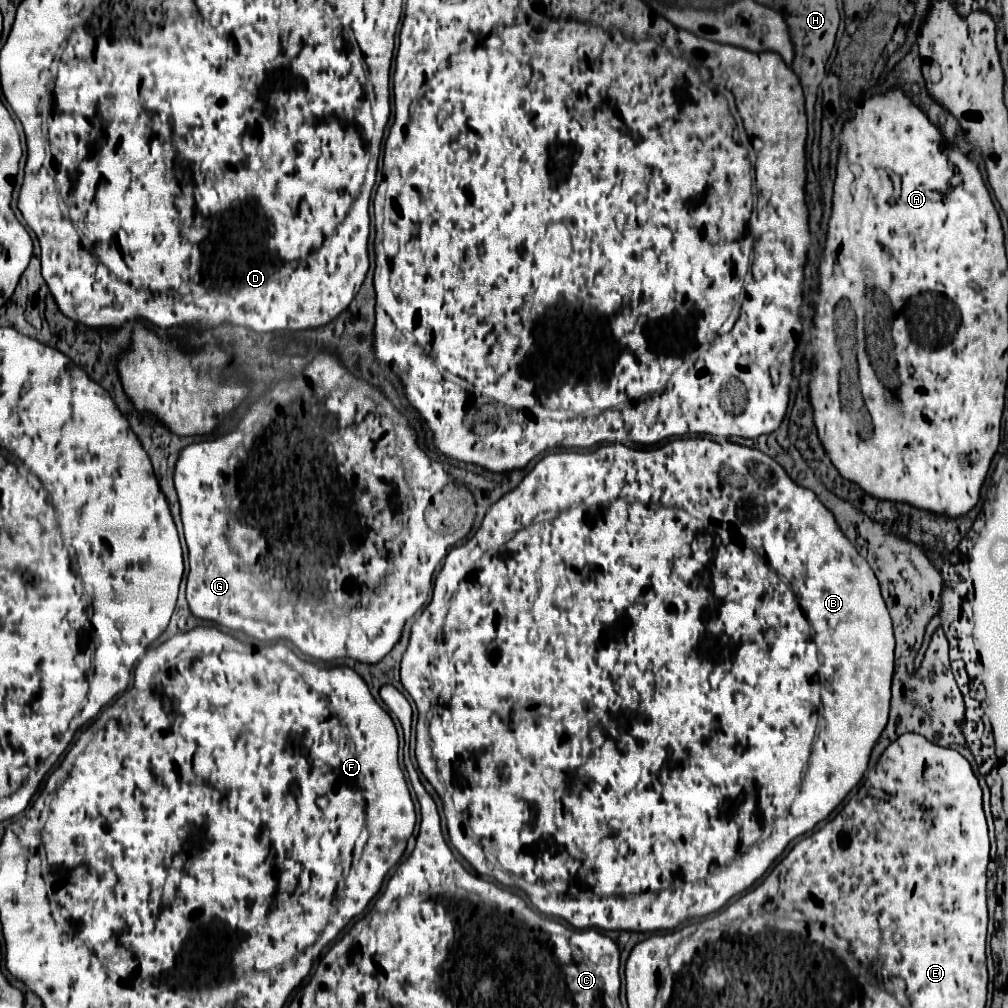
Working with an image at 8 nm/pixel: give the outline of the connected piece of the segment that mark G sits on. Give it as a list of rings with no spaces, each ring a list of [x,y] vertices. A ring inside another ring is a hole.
[[[320,352],[314,358],[314,362],[310,362],[306,366],[302,378],[296,378],[292,382],[274,384],[272,390],[268,392],[268,396],[262,398],[260,402],[256,402],[246,412],[244,420],[240,422],[240,426],[232,434],[218,438],[218,440],[190,444],[188,448],[184,448],[180,452],[178,462],[176,462],[174,484],[176,484],[176,492],[178,492],[178,500],[180,500],[180,514],[182,514],[184,536],[186,536],[186,544],[188,544],[190,571],[187,577],[186,598],[188,598],[192,614],[202,620],[218,622],[230,630],[242,630],[244,634],[254,636],[262,642],[286,638],[304,654],[318,658],[318,660],[324,660],[324,662],[330,662],[334,658],[354,658],[354,660],[366,662],[366,664],[380,662],[392,650],[392,646],[400,640],[404,622],[408,618],[412,618],[418,612],[418,608],[422,608],[426,604],[428,594],[432,590],[432,574],[434,574],[436,566],[444,560],[448,550],[470,532],[472,520],[474,520],[472,494],[460,482],[452,480],[442,470],[442,466],[438,462],[432,462],[416,446],[414,432],[406,426],[404,418],[392,408],[392,404],[380,392],[376,392],[370,384],[366,384],[360,378],[354,378],[340,364],[340,360],[330,352]],[[230,476],[238,478],[238,494],[242,498],[240,512],[238,512],[238,516],[234,514],[232,518],[226,514],[226,500],[224,500],[224,492],[222,492],[222,486],[228,482]],[[436,498],[438,498],[438,524],[434,530],[432,526],[426,524],[426,518],[430,518],[428,510],[432,508]],[[228,522],[236,522],[234,532],[228,530],[230,528]],[[244,528],[248,530],[246,536],[242,532]],[[328,584],[338,584],[338,588],[342,588],[346,592],[346,600],[352,596],[352,604],[330,606],[328,598],[326,598]],[[358,594],[360,594],[360,604],[356,604]]]

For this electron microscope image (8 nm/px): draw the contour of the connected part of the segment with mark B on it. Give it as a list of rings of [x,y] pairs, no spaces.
[[[682,438],[682,440],[670,440],[670,442],[666,442],[666,444],[662,444],[662,446],[656,446],[656,448],[630,448],[630,446],[624,446],[624,444],[606,444],[606,446],[598,446],[598,448],[596,448],[596,450],[590,450],[590,452],[556,452],[556,454],[548,454],[548,456],[544,456],[544,458],[542,458],[542,460],[540,460],[540,462],[538,462],[538,464],[536,464],[536,466],[534,466],[534,470],[532,470],[532,472],[528,472],[528,474],[526,474],[526,476],[524,476],[524,480],[522,480],[522,482],[520,482],[520,484],[518,484],[518,486],[516,486],[516,488],[514,488],[514,490],[512,490],[512,492],[508,492],[508,494],[504,494],[504,496],[502,496],[502,498],[500,498],[500,500],[498,500],[498,502],[496,502],[496,504],[492,504],[492,506],[490,506],[490,508],[488,508],[488,512],[486,512],[486,516],[484,516],[484,520],[482,520],[482,524],[480,524],[480,528],[478,528],[478,530],[476,530],[476,534],[474,534],[474,536],[472,536],[472,540],[466,540],[466,542],[464,542],[464,544],[460,544],[460,546],[456,546],[456,548],[452,548],[452,550],[450,550],[450,554],[448,554],[448,556],[446,556],[446,560],[444,560],[444,566],[442,566],[442,570],[440,570],[440,572],[438,572],[438,576],[436,576],[436,580],[434,580],[434,594],[432,594],[432,600],[430,600],[430,604],[428,604],[428,606],[426,606],[426,608],[424,608],[424,610],[422,610],[422,614],[420,614],[420,616],[418,616],[418,618],[416,618],[416,620],[414,620],[414,624],[412,624],[412,630],[410,630],[410,642],[408,642],[408,648],[406,648],[406,652],[404,652],[404,656],[402,656],[402,664],[400,664],[400,682],[402,682],[402,686],[404,686],[404,688],[406,688],[406,692],[408,692],[408,694],[410,694],[410,696],[412,696],[412,698],[414,698],[414,702],[416,702],[416,708],[418,708],[418,714],[420,714],[420,716],[418,716],[418,726],[416,726],[416,752],[418,752],[418,754],[416,754],[416,758],[418,758],[418,764],[420,764],[420,760],[426,760],[426,766],[422,766],[422,764],[420,764],[420,770],[422,770],[422,774],[424,774],[424,776],[426,776],[426,780],[428,780],[428,782],[430,782],[430,784],[432,784],[432,786],[434,786],[434,790],[436,790],[436,792],[438,792],[438,796],[440,796],[440,798],[442,798],[442,802],[444,802],[444,816],[446,816],[446,826],[448,826],[448,836],[450,836],[450,843],[451,843],[451,845],[452,845],[452,846],[454,846],[454,848],[456,848],[456,850],[458,850],[458,852],[460,852],[460,854],[462,854],[462,856],[464,856],[464,860],[466,860],[466,862],[468,862],[468,864],[470,864],[470,866],[472,866],[472,868],[474,868],[474,870],[476,870],[476,872],[478,872],[478,874],[480,874],[480,876],[488,876],[488,878],[492,878],[492,880],[496,880],[496,882],[500,882],[500,884],[504,884],[504,886],[508,886],[508,888],[512,888],[512,886],[516,886],[516,888],[520,888],[520,890],[524,890],[524,892],[526,892],[526,894],[528,894],[528,898],[530,898],[530,900],[532,900],[532,904],[534,904],[534,908],[538,908],[538,910],[540,910],[540,912],[542,912],[542,914],[546,914],[546,916],[554,916],[554,918],[562,918],[562,920],[566,920],[566,922],[568,922],[568,924],[572,924],[572,926],[574,926],[574,928],[580,928],[580,930],[584,930],[584,928],[600,928],[600,930],[630,930],[630,932],[656,932],[656,930],[674,930],[674,928],[676,928],[676,926],[678,926],[678,924],[682,924],[682,922],[684,922],[684,920],[690,920],[690,918],[702,918],[702,916],[708,916],[708,914],[712,914],[712,912],[716,912],[716,910],[720,910],[720,908],[722,908],[722,906],[724,906],[724,904],[726,904],[726,902],[728,902],[728,900],[730,900],[730,898],[734,898],[734,896],[738,896],[738,894],[742,894],[742,892],[744,892],[744,890],[748,890],[748,888],[750,888],[750,886],[752,886],[752,884],[754,884],[754,882],[756,882],[756,880],[758,880],[758,878],[762,878],[762,876],[764,876],[764,872],[766,872],[766,870],[768,870],[768,868],[770,868],[770,866],[772,866],[772,862],[774,862],[774,860],[776,860],[776,858],[778,858],[778,856],[780,856],[780,854],[782,854],[782,852],[784,852],[784,848],[786,848],[786,846],[788,846],[788,844],[790,844],[790,842],[792,842],[792,840],[794,840],[794,838],[798,838],[798,836],[802,836],[802,834],[806,834],[806,832],[810,832],[810,830],[812,830],[812,828],[814,828],[814,826],[816,826],[816,824],[818,824],[818,822],[822,822],[822,820],[824,820],[824,818],[828,818],[828,816],[830,816],[830,812],[832,812],[832,810],[834,810],[834,808],[836,808],[836,806],[838,806],[838,804],[840,804],[840,802],[842,802],[842,800],[844,800],[844,798],[846,798],[846,794],[848,794],[848,792],[850,792],[850,790],[852,790],[852,788],[854,788],[854,786],[856,786],[856,784],[858,784],[858,782],[860,782],[860,778],[862,778],[862,774],[864,774],[864,772],[866,772],[866,766],[868,766],[868,758],[870,758],[870,752],[872,752],[872,748],[874,748],[874,744],[876,744],[876,740],[878,740],[878,736],[880,736],[880,732],[882,732],[882,730],[884,730],[884,726],[886,726],[886,722],[888,722],[888,708],[890,708],[890,680],[892,680],[892,670],[894,670],[894,636],[892,636],[892,626],[890,626],[890,616],[888,616],[888,610],[886,610],[886,604],[884,604],[884,600],[882,600],[882,594],[880,594],[880,586],[878,586],[878,580],[876,580],[876,576],[874,576],[874,572],[872,572],[872,570],[870,570],[870,568],[868,568],[868,562],[866,562],[866,560],[864,560],[864,558],[862,558],[862,556],[860,556],[860,554],[858,554],[858,552],[856,552],[856,548],[854,548],[854,546],[852,546],[852,544],[850,544],[850,542],[848,542],[848,538],[846,538],[846,536],[844,536],[844,534],[842,534],[842,532],[840,532],[840,528],[838,528],[838,524],[836,524],[836,520],[834,520],[834,516],[832,516],[832,514],[830,514],[830,512],[828,512],[828,510],[826,510],[826,508],[824,508],[824,506],[822,506],[822,502],[820,502],[820,500],[818,500],[818,498],[816,498],[816,494],[814,494],[814,492],[812,492],[812,490],[806,490],[806,488],[802,488],[802,486],[798,486],[798,484],[794,484],[794,482],[792,482],[792,480],[790,480],[790,476],[788,476],[788,474],[786,474],[786,472],[784,472],[784,470],[782,470],[782,466],[780,466],[780,464],[778,464],[778,462],[776,462],[776,460],[772,460],[772,458],[770,458],[770,456],[766,456],[766,454],[762,454],[762,452],[760,452],[760,450],[754,450],[754,448],[746,448],[746,446],[738,446],[738,444],[732,444],[732,442],[724,442],[724,444],[720,444],[720,442],[714,442],[714,440],[708,440],[708,438]]]

